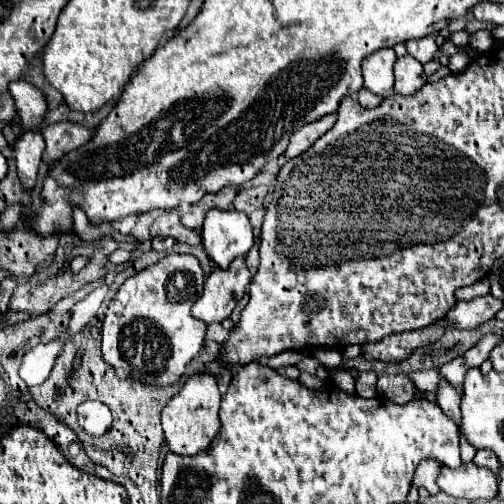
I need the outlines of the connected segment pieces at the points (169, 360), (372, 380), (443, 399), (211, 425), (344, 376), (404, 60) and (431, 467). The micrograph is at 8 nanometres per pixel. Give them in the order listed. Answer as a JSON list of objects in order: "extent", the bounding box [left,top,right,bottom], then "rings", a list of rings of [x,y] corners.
[{"extent":[102,253,206,385],"rings":[[[178,253],[166,255],[158,263],[128,277],[106,309],[106,319],[102,325],[102,359],[110,367],[126,371],[130,377],[144,385],[174,385],[182,377],[188,361],[196,357],[204,347],[206,325],[190,315],[192,303],[202,295],[202,283],[204,271],[198,259],[194,255]]]},{"extent":[356,372,377,398],"rings":[[[360,372],[356,380],[356,392],[363,398],[372,398],[377,395],[376,389],[377,375],[373,372]]]},{"extent":[438,379,460,425],"rings":[[[440,379],[440,389],[438,389],[438,405],[440,409],[458,425],[460,415],[460,395],[456,393],[454,387],[450,387],[450,383],[446,383],[444,379]]]},{"extent":[162,373,220,455],"rings":[[[208,373],[190,377],[184,383],[184,387],[162,409],[162,427],[164,427],[168,449],[176,455],[196,455],[208,449],[214,435],[220,431],[218,411],[220,411],[220,391],[218,391],[216,377]]]},{"extent":[332,371,354,393],"rings":[[[338,371],[332,375],[332,381],[342,389],[342,391],[348,391],[348,393],[354,393],[354,379],[348,371]]]},{"extent":[394,55,428,95],"rings":[[[404,55],[396,61],[394,73],[396,73],[394,91],[400,95],[412,95],[414,91],[420,91],[428,81],[428,77],[422,69],[422,63],[410,55]]]},{"extent":[414,459,442,495],"rings":[[[424,459],[418,469],[416,469],[416,477],[414,477],[414,483],[418,487],[426,487],[432,495],[440,493],[440,487],[436,485],[436,477],[438,477],[438,471],[442,471],[442,463],[436,461],[436,459]]]}]

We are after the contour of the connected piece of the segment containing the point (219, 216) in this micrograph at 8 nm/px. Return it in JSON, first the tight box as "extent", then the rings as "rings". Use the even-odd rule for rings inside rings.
{"extent":[202,211,254,269],"rings":[[[210,211],[202,227],[202,245],[208,257],[226,269],[234,257],[246,257],[254,245],[252,225],[242,211]]]}

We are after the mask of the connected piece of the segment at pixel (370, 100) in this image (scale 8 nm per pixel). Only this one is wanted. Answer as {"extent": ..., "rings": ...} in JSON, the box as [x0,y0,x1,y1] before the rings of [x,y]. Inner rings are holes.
{"extent":[358,89,382,107],"rings":[[[362,89],[362,91],[358,91],[358,101],[360,101],[362,107],[376,107],[376,105],[382,101],[382,97],[374,95],[374,93],[368,91],[368,89]]]}

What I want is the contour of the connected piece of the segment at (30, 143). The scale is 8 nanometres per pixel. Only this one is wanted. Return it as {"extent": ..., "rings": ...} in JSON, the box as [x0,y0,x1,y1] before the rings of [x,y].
{"extent":[14,131,44,189],"rings":[[[24,131],[14,143],[14,161],[24,189],[32,189],[36,185],[42,151],[44,151],[44,137],[38,131]]]}

